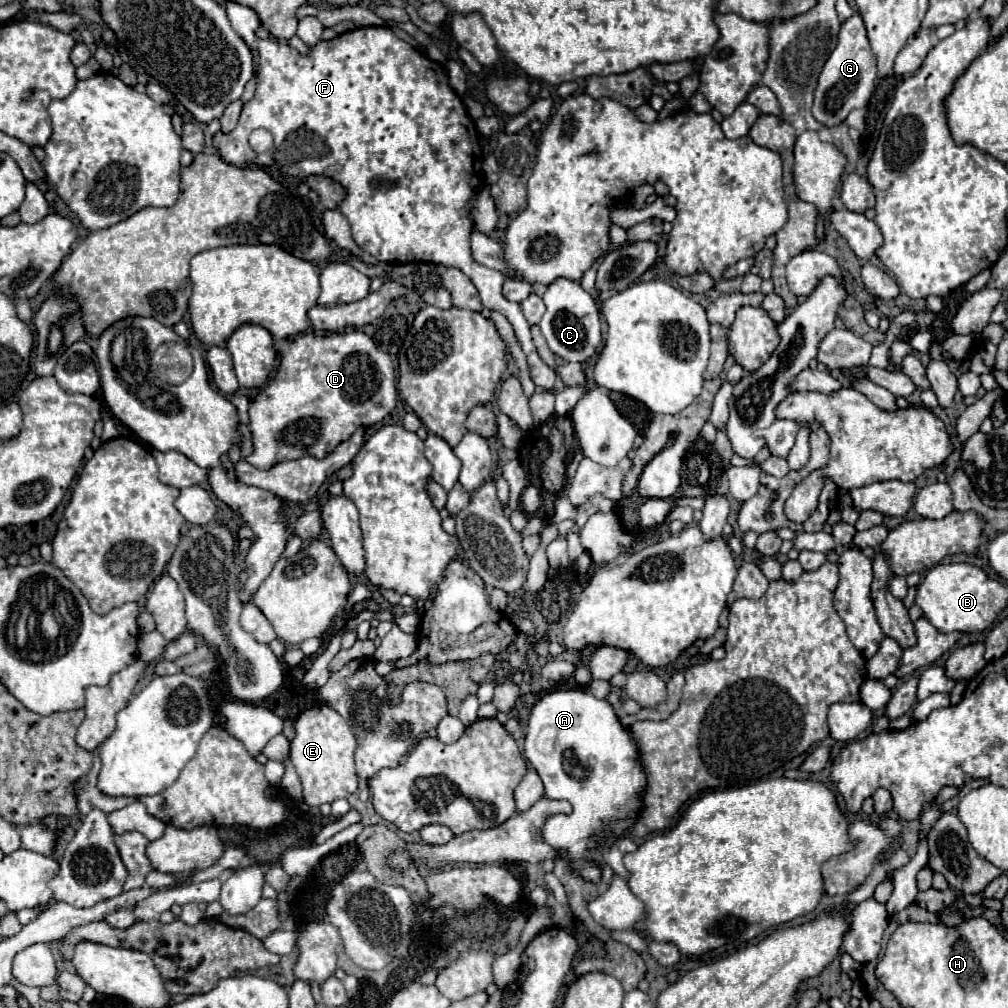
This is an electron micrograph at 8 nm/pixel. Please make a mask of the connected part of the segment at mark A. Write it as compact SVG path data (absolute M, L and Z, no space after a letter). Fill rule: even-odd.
M552 690L546 696L542 696L536 706L530 712L528 730L526 730L526 742L524 742L524 756L528 762L538 770L542 782L544 782L544 794L554 800L568 800L574 808L570 816L556 814L550 816L544 824L544 840L554 848L564 848L568 852L568 858L574 860L574 864L594 864L592 854L600 848L600 844L592 842L590 836L600 830L610 830L610 836L624 836L622 824L630 824L630 812L634 812L634 796L642 790L642 768L634 764L634 740L626 736L626 728L618 722L612 706L608 700L598 700L590 692L584 690ZM574 758L578 766L586 770L584 778L574 778L572 768L566 760Z

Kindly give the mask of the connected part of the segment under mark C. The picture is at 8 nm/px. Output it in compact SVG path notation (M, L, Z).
M556 278L548 286L542 300L546 304L546 314L540 320L540 330L550 350L564 362L588 360L602 342L602 326L600 326L600 316L594 298L578 282L568 278Z

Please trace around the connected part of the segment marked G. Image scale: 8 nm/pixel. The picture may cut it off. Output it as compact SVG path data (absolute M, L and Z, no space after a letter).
M856 12L850 20L842 24L838 46L830 54L818 76L818 84L814 90L814 106L812 106L814 118L828 128L842 124L854 108L864 108L868 104L874 92L874 84L876 84L876 60L868 44L862 18Z

